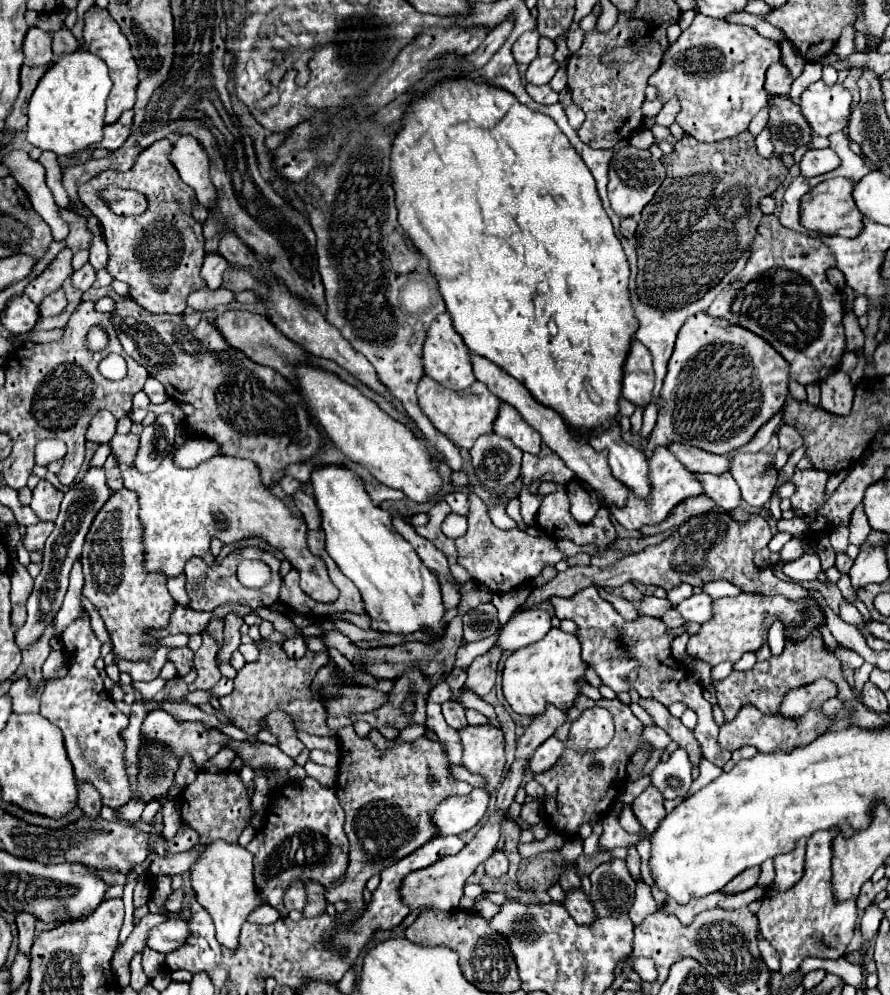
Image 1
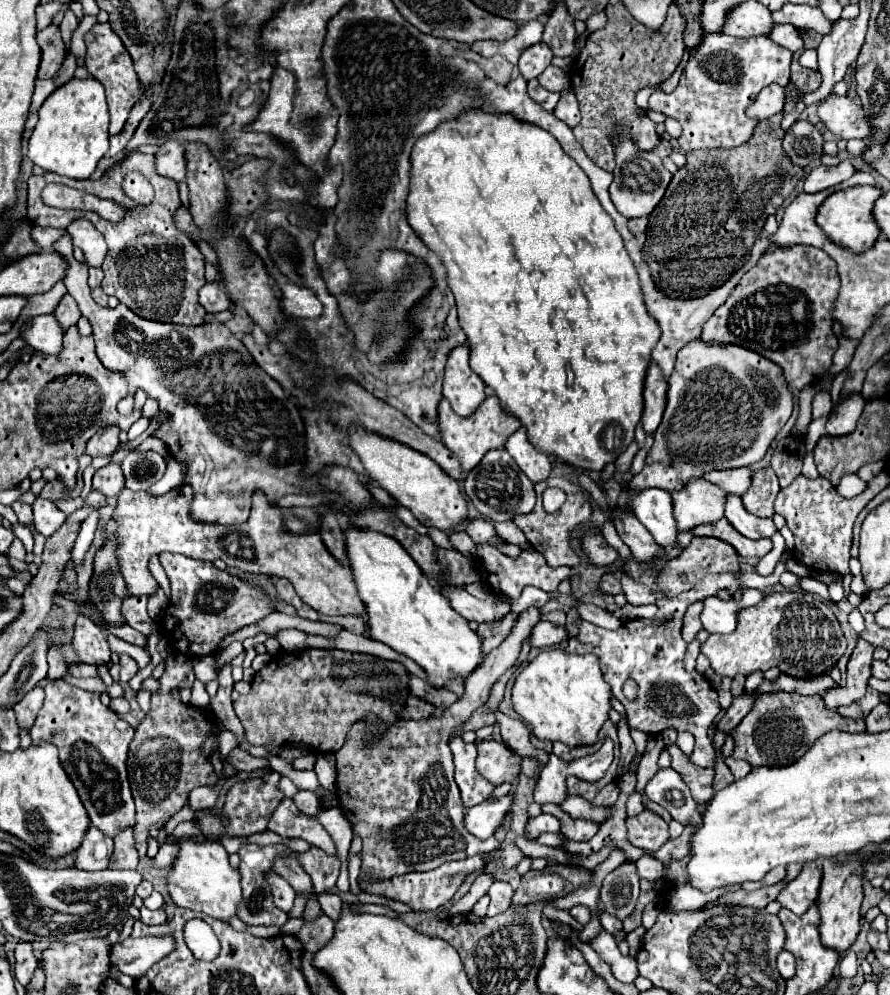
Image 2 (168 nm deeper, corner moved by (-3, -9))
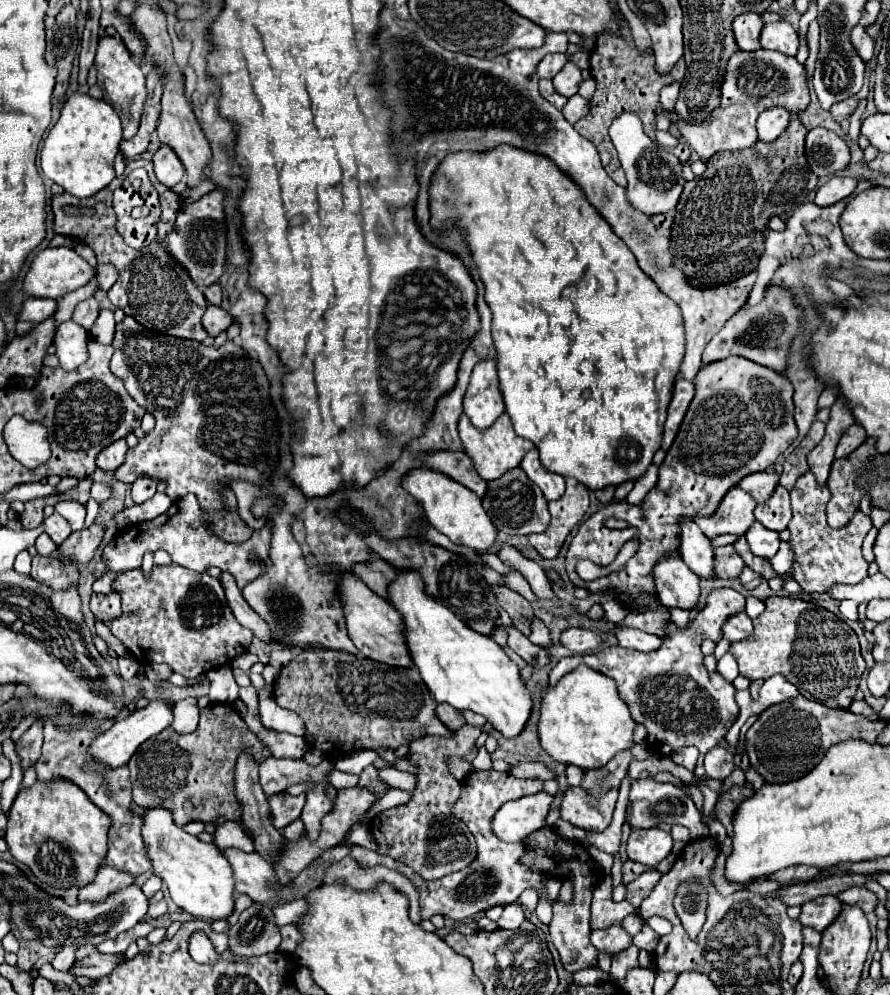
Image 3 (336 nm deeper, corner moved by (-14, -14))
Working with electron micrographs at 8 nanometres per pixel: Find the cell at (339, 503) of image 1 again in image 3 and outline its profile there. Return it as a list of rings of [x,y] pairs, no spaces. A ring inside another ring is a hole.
[[[412,569],[396,571],[396,579],[388,585],[388,603],[402,615],[412,663],[438,703],[472,709],[484,715],[486,721],[506,737],[514,737],[524,729],[530,717],[532,697],[520,679],[518,665],[492,637],[470,629],[450,609],[436,603],[436,599],[426,593],[418,571]]]

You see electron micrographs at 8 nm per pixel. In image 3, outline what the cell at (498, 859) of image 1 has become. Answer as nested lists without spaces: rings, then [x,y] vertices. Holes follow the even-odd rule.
[[[510,903],[510,905],[504,907],[502,917],[498,919],[498,927],[502,927],[502,929],[518,929],[524,919],[526,919],[526,915],[524,915],[522,905]]]

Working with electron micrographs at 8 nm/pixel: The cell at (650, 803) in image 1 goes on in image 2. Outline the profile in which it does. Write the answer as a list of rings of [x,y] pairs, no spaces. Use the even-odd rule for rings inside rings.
[[[645,810],[641,812],[639,816],[633,816],[633,818],[627,818],[627,840],[637,846],[637,848],[643,848],[647,852],[657,852],[667,840],[669,840],[669,826],[663,818],[659,818],[655,812],[651,810]]]

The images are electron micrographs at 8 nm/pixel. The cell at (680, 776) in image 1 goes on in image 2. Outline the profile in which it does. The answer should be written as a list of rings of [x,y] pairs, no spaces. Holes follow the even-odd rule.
[[[673,768],[659,770],[647,782],[645,794],[651,802],[661,804],[673,816],[673,820],[681,822],[685,828],[691,828],[691,834],[695,832],[701,812],[697,810],[697,804],[691,798],[687,784],[683,784],[681,776]]]

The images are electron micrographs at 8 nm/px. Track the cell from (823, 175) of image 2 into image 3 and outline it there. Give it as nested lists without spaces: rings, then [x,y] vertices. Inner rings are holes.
[[[834,175],[834,177],[830,177],[828,183],[824,183],[822,187],[818,187],[814,203],[820,205],[820,207],[834,205],[836,201],[852,195],[854,189],[856,189],[856,183],[858,181],[852,179],[852,177],[838,177],[838,175]]]

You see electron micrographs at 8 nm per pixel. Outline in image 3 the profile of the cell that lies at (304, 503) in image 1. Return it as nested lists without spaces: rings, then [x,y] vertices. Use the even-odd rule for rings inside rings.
[[[370,553],[370,561],[368,563],[356,563],[354,565],[354,573],[380,597],[386,597],[386,587],[388,583],[394,579],[394,569],[390,567],[390,563],[386,563],[384,559],[380,559],[376,553]]]

